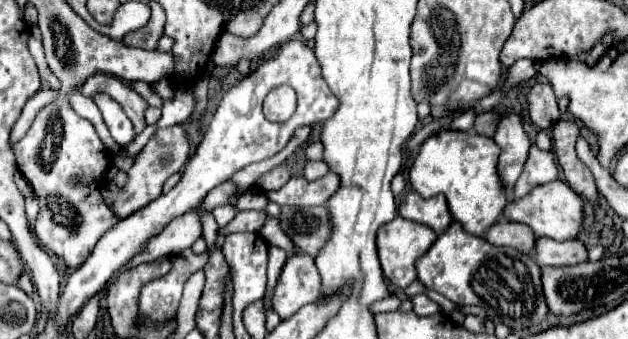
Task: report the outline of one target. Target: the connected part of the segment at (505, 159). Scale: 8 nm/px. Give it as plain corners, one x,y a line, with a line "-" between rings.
502,113
496,125
494,141
502,149
500,155
500,177
504,177
504,185
514,187
516,179
520,177
524,163
528,159
528,149
532,141
524,133
522,119
518,113

